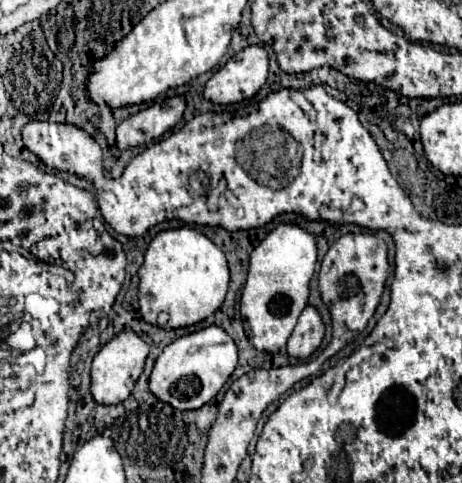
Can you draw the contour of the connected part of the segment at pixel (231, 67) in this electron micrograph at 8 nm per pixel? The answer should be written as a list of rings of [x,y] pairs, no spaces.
[[[248,46],[234,54],[204,86],[204,98],[214,104],[236,104],[240,100],[252,98],[268,78],[268,54],[262,46]]]

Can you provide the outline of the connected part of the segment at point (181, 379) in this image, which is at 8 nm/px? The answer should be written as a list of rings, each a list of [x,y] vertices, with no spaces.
[[[208,326],[168,344],[156,358],[148,378],[150,392],[176,410],[196,410],[208,404],[238,364],[238,348],[222,328]]]

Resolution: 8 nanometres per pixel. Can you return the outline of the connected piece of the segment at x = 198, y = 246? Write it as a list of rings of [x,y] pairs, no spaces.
[[[190,226],[158,232],[146,250],[138,276],[138,302],[142,318],[156,326],[156,316],[160,312],[168,312],[168,328],[186,328],[206,320],[222,306],[230,282],[230,270],[222,250]]]

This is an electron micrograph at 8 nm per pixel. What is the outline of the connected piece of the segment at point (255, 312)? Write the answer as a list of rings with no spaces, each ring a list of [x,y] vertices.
[[[280,224],[272,230],[250,254],[248,278],[240,298],[240,314],[248,324],[250,342],[256,350],[278,352],[286,348],[286,340],[292,334],[298,316],[308,304],[310,278],[316,266],[316,240],[306,230]]]

